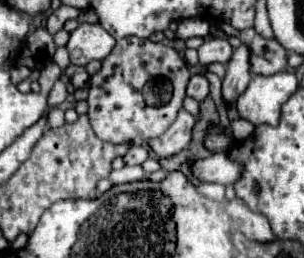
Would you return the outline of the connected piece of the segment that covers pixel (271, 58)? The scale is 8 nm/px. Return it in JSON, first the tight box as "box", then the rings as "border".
{"box":[239,28,288,75],"border":[[[253,28],[241,31],[239,38],[250,45],[250,63],[254,75],[274,75],[288,67],[288,51],[276,39],[266,39]]]}

